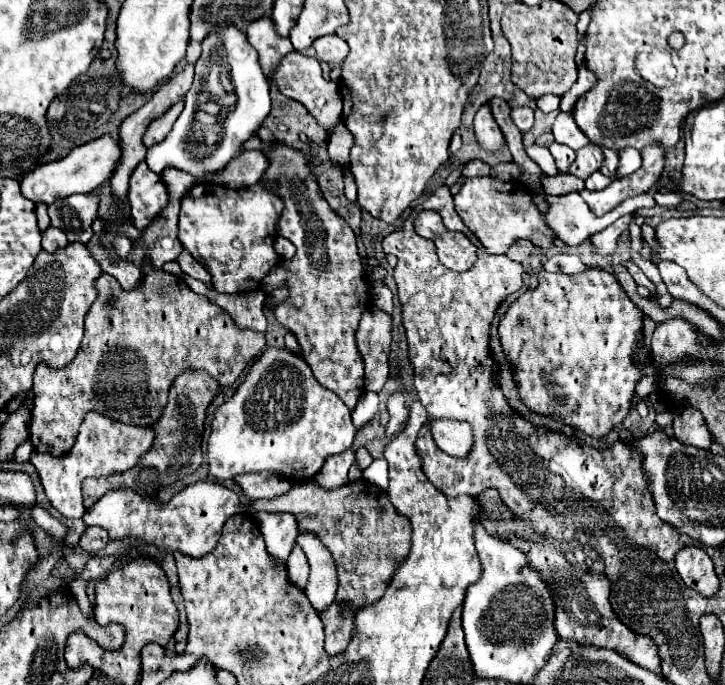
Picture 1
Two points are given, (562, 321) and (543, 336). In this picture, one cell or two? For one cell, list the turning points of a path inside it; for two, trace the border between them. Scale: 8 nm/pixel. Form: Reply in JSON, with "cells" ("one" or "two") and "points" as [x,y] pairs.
{"cells":"one","points":[[553,327]]}

